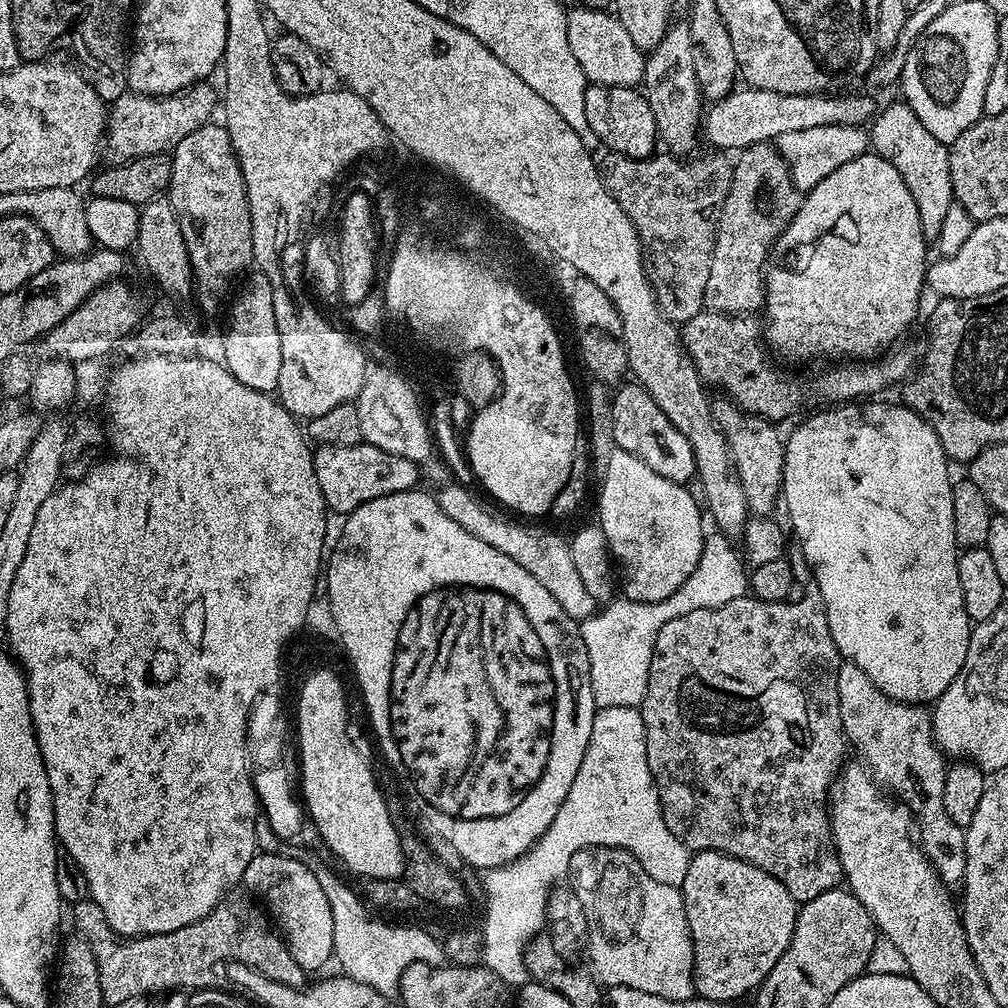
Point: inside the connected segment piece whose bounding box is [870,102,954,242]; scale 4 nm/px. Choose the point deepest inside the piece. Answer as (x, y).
(896, 136)

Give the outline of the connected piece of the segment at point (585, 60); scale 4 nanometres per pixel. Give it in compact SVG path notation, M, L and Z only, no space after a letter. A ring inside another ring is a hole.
M577 6L568 12L568 37L574 58L586 74L589 84L637 87L644 78L645 53L634 46L634 38L626 34L626 26L608 10Z

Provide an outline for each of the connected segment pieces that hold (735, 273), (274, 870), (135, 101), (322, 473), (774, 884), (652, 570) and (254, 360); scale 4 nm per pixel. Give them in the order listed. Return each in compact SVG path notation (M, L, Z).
M775 143L752 144L739 153L740 161L735 161L732 169L730 190L716 223L716 245L710 262L710 279L706 281L704 307L710 312L724 312L727 316L756 314L764 306L764 270L768 263L768 253L784 227L798 214L802 193L792 181L788 164L782 158Z
M257 851L250 866L246 866L242 884L270 913L275 927L282 933L282 939L288 945L294 962L302 966L305 974L312 974L327 960L333 959L334 914L330 914L330 902L326 902L326 893L318 883L318 876L305 864L298 862L295 855L284 855L280 852Z
M201 82L192 84L182 92L175 92L173 96L147 96L141 92L127 91L119 98L111 101L106 125L106 152L116 162L137 160L140 156L153 156L154 154L168 154L173 148L186 138L186 134L194 134L203 124L213 119L212 111L218 108L218 92L211 88L211 83Z
M361 442L354 446L319 445L313 451L314 474L318 474L318 486L324 495L329 513L347 514L358 510L366 502L374 502L374 498L382 498L386 494L410 492L422 480L421 465L410 458L398 458L398 454L386 454L386 450L378 450L378 446Z
M697 852L689 859L686 878L682 885L686 922L692 935L692 949L696 955L692 959L692 987L701 1000L736 1000L739 996L755 993L760 983L774 970L774 962L782 958L786 946L790 946L798 901L766 870L747 864L725 852Z
M616 451L610 454L610 466L602 473L600 484L600 520L598 527L604 531L608 543L608 551L618 565L618 572L624 575L623 599L634 602L662 602L662 598L670 598L690 574L698 566L698 558L702 558L702 546L706 535L706 527L700 521L702 508L687 491L683 484L670 482L670 478L662 478L662 474L654 474L646 462L634 458L629 452Z
M263 274L244 284L250 294L239 299L228 315L228 333L224 336L223 363L230 374L259 392L276 392L278 374L282 370L282 338L278 338L278 322L274 316L274 290Z

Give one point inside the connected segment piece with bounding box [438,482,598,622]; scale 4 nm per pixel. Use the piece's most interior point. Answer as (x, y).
(549, 557)

